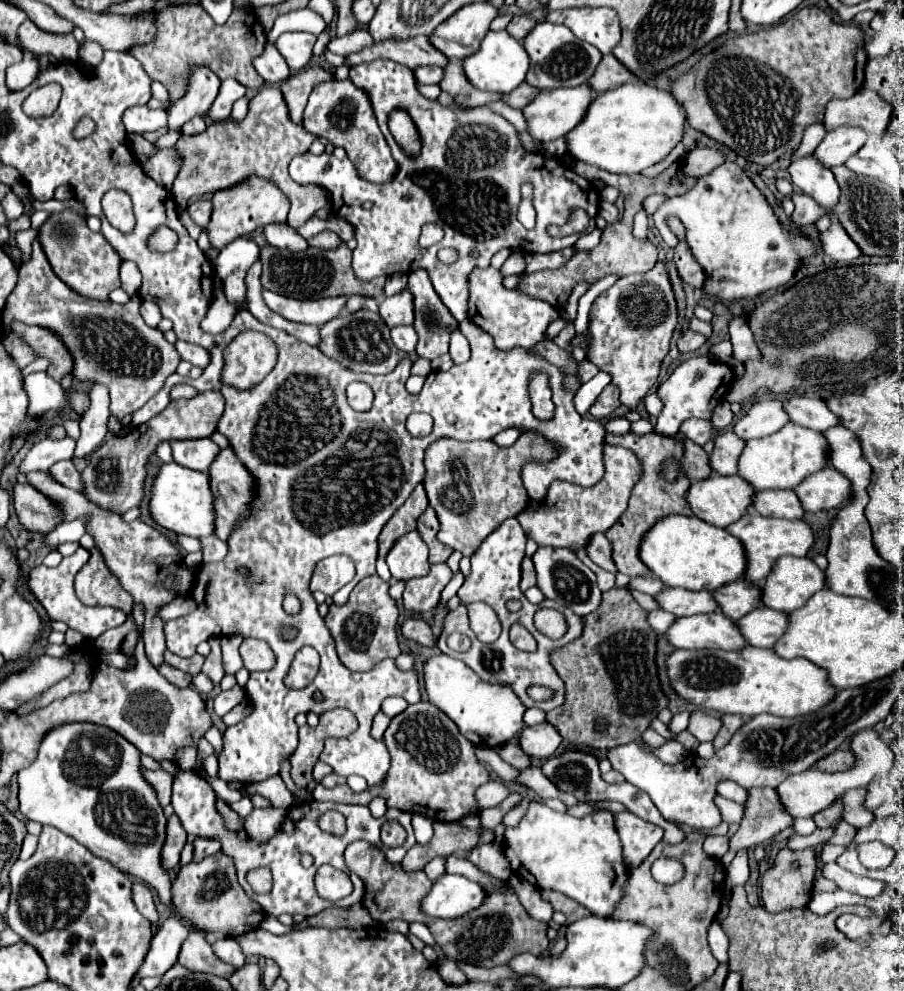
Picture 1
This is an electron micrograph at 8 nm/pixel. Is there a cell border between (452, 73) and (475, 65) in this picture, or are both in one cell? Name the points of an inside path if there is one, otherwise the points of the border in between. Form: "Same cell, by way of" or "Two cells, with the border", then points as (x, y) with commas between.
Two cells, with the border (463, 62), (463, 72), (465, 72), (467, 80), (469, 80), (469, 82), (475, 88), (481, 89), (482, 91), (498, 92), (503, 94)

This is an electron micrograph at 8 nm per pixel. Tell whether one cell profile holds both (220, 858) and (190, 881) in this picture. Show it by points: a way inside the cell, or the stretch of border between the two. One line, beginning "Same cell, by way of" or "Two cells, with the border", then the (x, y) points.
Same cell, by way of (192, 874)

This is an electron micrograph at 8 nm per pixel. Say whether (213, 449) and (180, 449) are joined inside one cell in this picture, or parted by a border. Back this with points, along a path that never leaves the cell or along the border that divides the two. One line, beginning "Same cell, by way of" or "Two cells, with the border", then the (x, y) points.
Same cell, by way of (183, 461)

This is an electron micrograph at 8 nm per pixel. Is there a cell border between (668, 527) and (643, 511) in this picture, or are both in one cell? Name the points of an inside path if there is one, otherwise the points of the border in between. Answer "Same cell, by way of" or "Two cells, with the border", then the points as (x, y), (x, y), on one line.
Two cells, with the border (653, 574), (647, 568), (644, 561), (642, 561), (642, 558), (639, 558), (639, 548), (641, 547), (644, 535), (660, 519), (668, 515), (692, 514)

